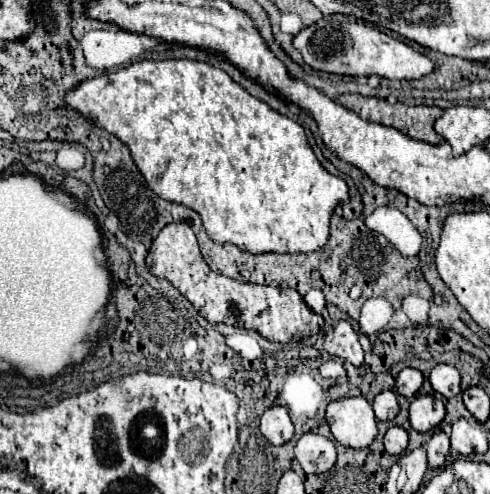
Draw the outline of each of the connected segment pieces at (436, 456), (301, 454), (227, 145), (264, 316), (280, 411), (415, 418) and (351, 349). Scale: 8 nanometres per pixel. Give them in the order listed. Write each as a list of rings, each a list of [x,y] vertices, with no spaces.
[[[444,430],[434,432],[434,436],[426,442],[426,452],[428,452],[428,464],[432,468],[440,468],[448,454],[450,454],[450,438]]]
[[[304,434],[296,442],[294,454],[306,474],[322,474],[336,464],[334,444],[318,434]]]
[[[188,58],[136,60],[130,66],[124,66],[124,68],[116,70],[116,72],[104,72],[104,74],[100,74],[96,78],[88,78],[88,80],[76,84],[70,92],[66,92],[64,100],[76,112],[80,112],[86,118],[90,118],[96,126],[100,126],[106,132],[110,132],[116,138],[120,138],[128,146],[128,150],[130,150],[130,154],[134,158],[134,164],[138,166],[138,170],[146,178],[146,182],[152,188],[152,192],[158,194],[164,200],[170,200],[170,202],[176,202],[176,204],[182,204],[186,208],[196,210],[200,214],[202,222],[204,222],[204,228],[206,228],[208,236],[218,244],[232,242],[238,248],[242,248],[246,252],[252,252],[252,254],[262,254],[262,252],[278,252],[278,254],[282,254],[282,252],[290,252],[290,254],[314,252],[314,250],[320,250],[328,242],[328,224],[330,224],[330,214],[332,214],[334,206],[338,206],[340,202],[348,202],[348,186],[346,186],[346,182],[342,178],[338,178],[338,176],[332,176],[330,172],[326,172],[322,168],[322,164],[316,160],[316,156],[314,156],[314,152],[312,152],[312,148],[310,148],[310,144],[306,140],[306,134],[304,134],[302,126],[296,124],[294,120],[290,120],[288,116],[278,114],[276,110],[272,110],[262,100],[250,96],[224,70],[220,70],[220,68],[212,66],[212,64],[198,62],[198,60],[188,60]]]
[[[186,222],[168,224],[162,228],[162,232],[158,234],[158,238],[152,242],[148,250],[146,266],[150,274],[170,280],[170,284],[178,288],[180,294],[188,298],[194,304],[194,308],[212,324],[224,322],[236,328],[256,330],[266,340],[274,340],[282,344],[300,342],[302,338],[318,334],[318,330],[324,324],[322,316],[310,310],[304,298],[292,288],[268,286],[268,284],[260,286],[260,284],[240,282],[212,272],[200,254],[200,246],[192,228]]]
[[[270,406],[260,416],[260,432],[274,446],[286,444],[292,438],[292,434],[294,434],[294,426],[290,422],[288,410],[284,406]]]
[[[420,394],[414,396],[410,404],[410,424],[418,432],[428,432],[438,426],[446,414],[442,398],[436,394]]]
[[[340,320],[334,326],[332,336],[324,344],[324,350],[332,356],[342,358],[344,362],[348,362],[352,366],[360,366],[364,360],[364,350],[358,342],[358,334],[354,332],[354,328],[348,320]]]

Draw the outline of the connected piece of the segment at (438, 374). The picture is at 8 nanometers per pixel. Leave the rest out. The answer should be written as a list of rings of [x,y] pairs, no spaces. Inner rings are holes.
[[[436,364],[430,372],[430,384],[438,394],[452,398],[460,392],[460,374],[450,364]]]

